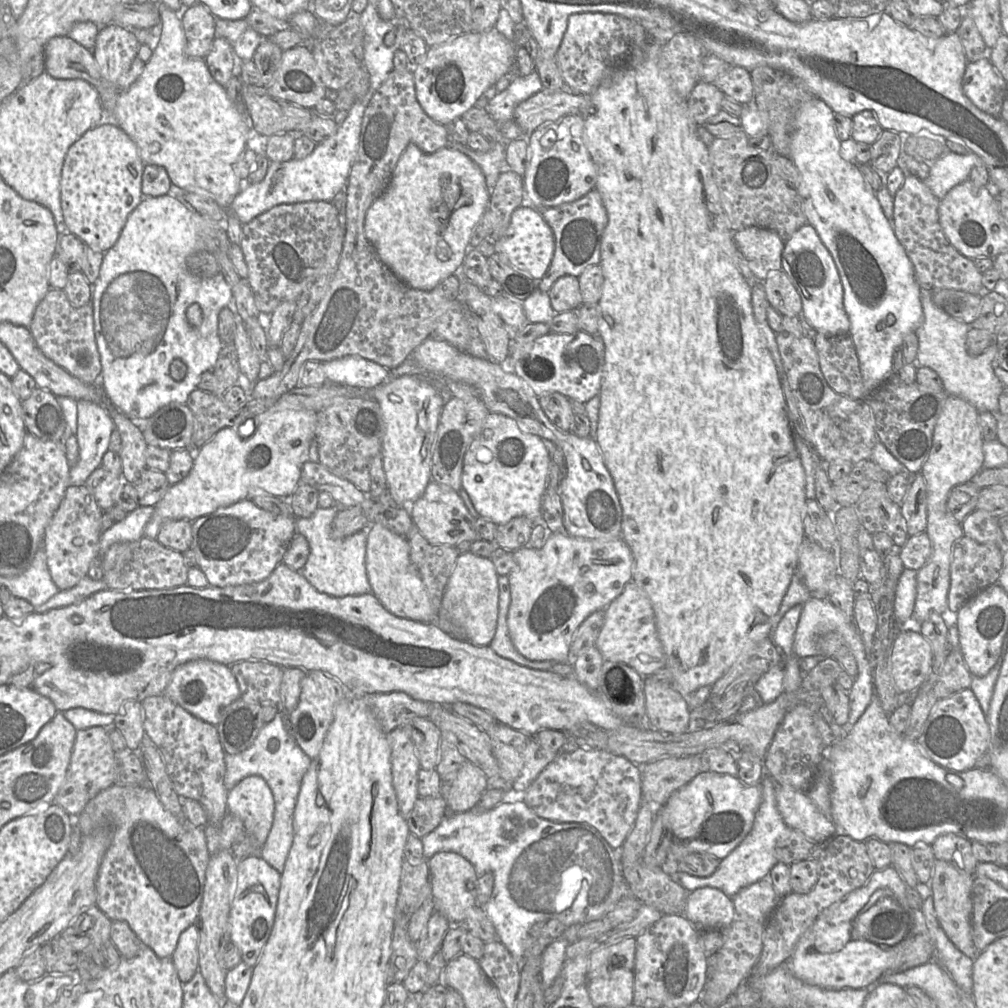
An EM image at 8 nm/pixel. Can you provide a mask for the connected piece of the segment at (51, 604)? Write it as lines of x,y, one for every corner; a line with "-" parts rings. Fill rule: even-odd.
88,575
83,577
74,587
59,590
53,597
42,605
35,607
35,612
45,613
51,609
77,604
89,596
108,589
103,580
93,580

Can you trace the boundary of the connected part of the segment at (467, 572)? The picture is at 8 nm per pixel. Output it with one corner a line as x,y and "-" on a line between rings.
469,551
460,554
442,597
444,622
449,622
466,641
476,646
488,646
496,632
498,611
498,574
493,562

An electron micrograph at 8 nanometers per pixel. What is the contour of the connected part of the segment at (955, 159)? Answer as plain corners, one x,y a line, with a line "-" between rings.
948,150
930,163
930,174
922,181
938,199
942,199
950,189
967,180
972,168
977,165
984,165
977,154
971,151
957,154

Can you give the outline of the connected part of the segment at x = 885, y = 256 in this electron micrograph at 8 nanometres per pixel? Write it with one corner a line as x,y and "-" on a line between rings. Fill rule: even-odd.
817,97
802,104
794,118
788,157
799,171
799,184
793,187
802,199
807,223
816,230
839,272
844,292
844,309
850,323
849,334
855,345
865,391
872,394
895,377
894,352
901,348
904,337
910,332
916,332
923,322
922,288
916,280
912,262
895,235
892,223
884,215
876,192
865,184
859,166
842,158
834,115
835,112

